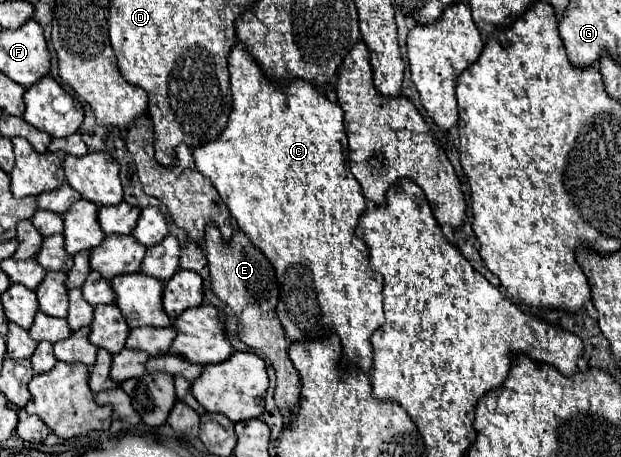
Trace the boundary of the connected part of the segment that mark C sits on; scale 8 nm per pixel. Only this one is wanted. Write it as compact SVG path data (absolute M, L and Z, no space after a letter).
M240 42L230 50L228 70L232 90L228 124L214 142L194 148L192 156L196 168L214 184L232 216L238 220L238 226L276 268L276 278L282 286L278 318L290 342L320 338L326 330L334 330L342 342L344 362L352 362L362 372L370 374L370 336L384 324L382 276L370 268L368 246L354 234L358 218L366 210L366 202L348 166L348 138L344 132L342 108L306 80L278 84L266 78L260 64Z

